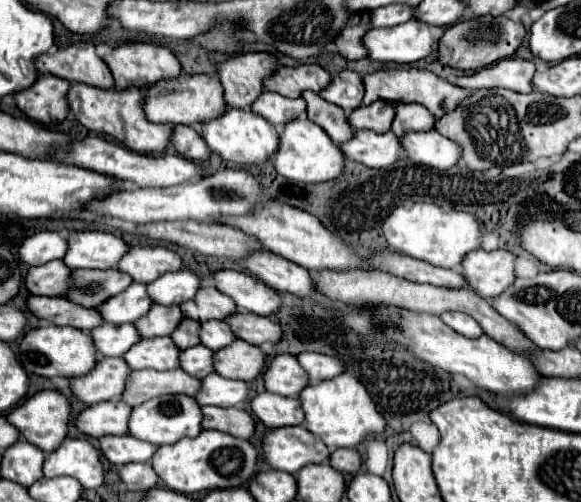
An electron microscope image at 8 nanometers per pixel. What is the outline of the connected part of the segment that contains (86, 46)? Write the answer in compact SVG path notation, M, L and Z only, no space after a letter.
M77 42L55 52L45 52L35 58L35 68L41 74L55 74L69 82L113 88L113 76L107 64L95 54L91 42Z

